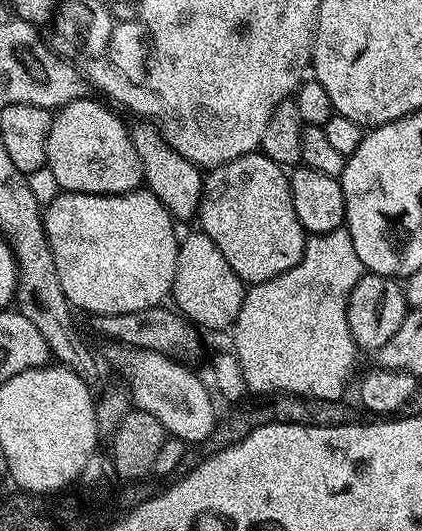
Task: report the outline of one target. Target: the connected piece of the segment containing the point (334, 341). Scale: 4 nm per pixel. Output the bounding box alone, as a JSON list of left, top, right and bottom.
[231,226,364,400]

